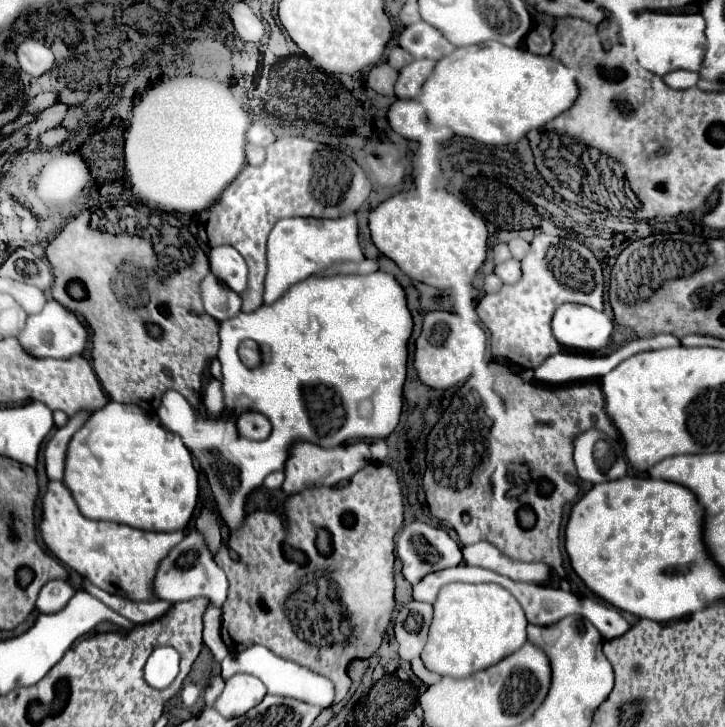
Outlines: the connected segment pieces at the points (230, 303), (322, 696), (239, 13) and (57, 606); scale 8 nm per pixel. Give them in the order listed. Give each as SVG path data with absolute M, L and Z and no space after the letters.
M209 273L201 283L201 297L205 303L205 311L217 321L227 321L235 317L241 309L242 300L238 293L219 283L213 273Z
M253 645L241 653L231 653L221 661L223 679L233 677L235 673L251 673L251 675L259 677L265 683L267 691L273 695L293 697L293 699L299 699L299 701L305 701L305 703L311 703L317 707L331 707L333 705L333 683L327 677L317 675L293 661L275 657L267 647L261 647L261 645Z
M241 1L233 3L227 15L229 15L235 31L239 33L239 37L243 41L260 44L261 35L263 35L263 23L245 3L241 3Z
M49 581L39 593L37 609L41 613L57 613L67 605L67 601L75 593L77 593L77 589L73 589L69 581Z

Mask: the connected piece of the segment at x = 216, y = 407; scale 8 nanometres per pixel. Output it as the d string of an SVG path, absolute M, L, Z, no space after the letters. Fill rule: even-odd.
M211 379L207 383L203 407L205 407L205 411L207 411L209 417L213 417L213 419L221 417L221 413L225 409L225 401L223 401L223 391L221 391L221 381L219 379Z

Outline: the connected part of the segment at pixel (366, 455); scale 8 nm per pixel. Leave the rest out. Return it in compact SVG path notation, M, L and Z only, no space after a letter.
M357 441L357 443L351 443L349 447L333 447L333 449L323 449L313 443L297 443L293 445L291 457L285 465L285 483L281 489L287 495L295 495L305 487L337 485L345 479L351 479L369 461L371 461L371 453L369 453L369 443L365 441Z

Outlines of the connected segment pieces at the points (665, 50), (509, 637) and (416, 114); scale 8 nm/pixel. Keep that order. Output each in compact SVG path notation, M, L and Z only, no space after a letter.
M643 11L631 25L631 43L637 63L655 73L665 75L675 69L699 71L705 57L705 19L699 13L657 13Z
M449 583L433 603L423 665L439 675L467 677L499 663L527 641L527 619L517 599L497 583Z
M395 101L387 111L387 121L395 133L405 139L421 141L429 129L429 121L417 101Z

